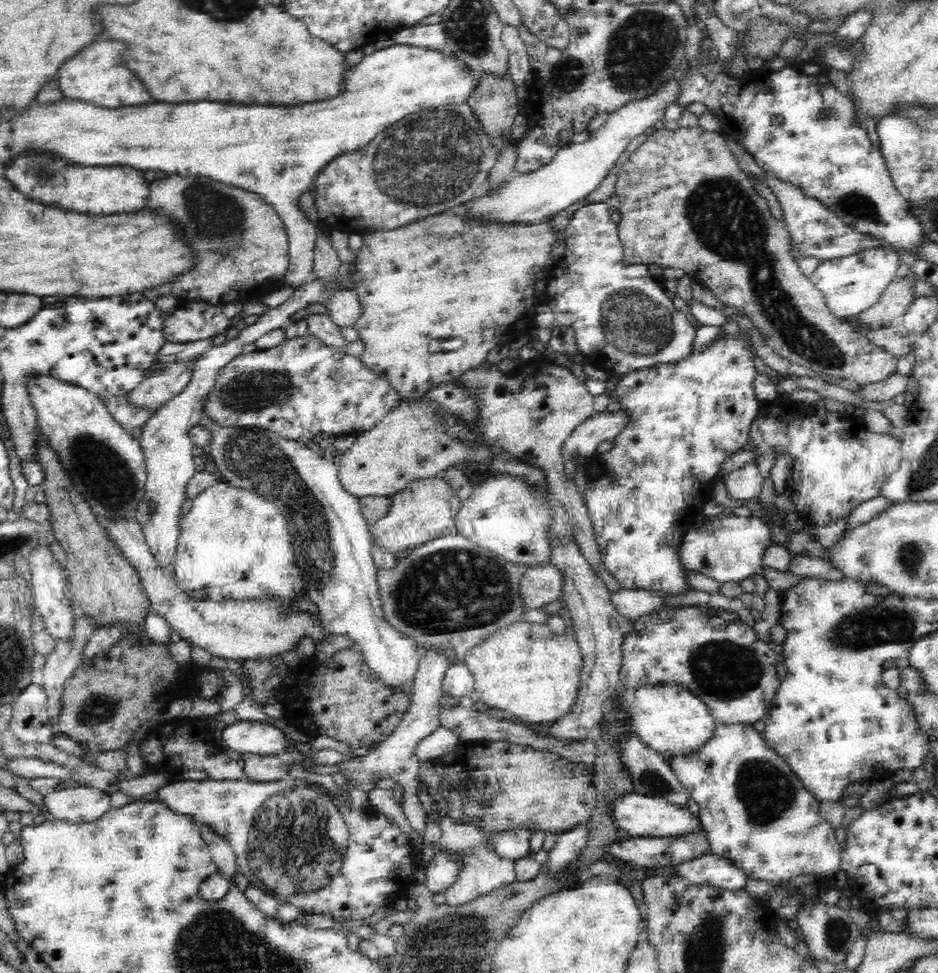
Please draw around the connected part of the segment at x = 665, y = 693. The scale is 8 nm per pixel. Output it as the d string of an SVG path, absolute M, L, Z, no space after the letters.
M674 683L642 684L634 688L629 717L639 739L666 761L678 753L696 752L713 735L717 725L707 704L690 689Z

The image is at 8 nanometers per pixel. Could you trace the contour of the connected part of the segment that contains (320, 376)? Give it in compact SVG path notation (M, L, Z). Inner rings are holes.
M302 336L285 340L268 350L242 353L220 369L215 384L207 394L206 418L212 418L216 427L258 427L270 430L283 438L300 443L312 443L317 436L359 434L372 428L390 409L403 399L388 381L374 372L366 372L360 361L339 348L324 345L320 340Z

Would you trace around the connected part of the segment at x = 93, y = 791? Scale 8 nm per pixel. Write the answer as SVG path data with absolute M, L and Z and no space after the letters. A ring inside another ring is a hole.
M68 779L58 791L45 797L45 806L55 820L71 824L92 823L111 808L111 796L96 788L79 786Z

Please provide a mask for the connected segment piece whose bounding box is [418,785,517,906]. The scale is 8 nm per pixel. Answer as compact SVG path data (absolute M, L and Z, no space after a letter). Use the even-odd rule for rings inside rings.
M418 785L419 800L422 807L427 811L436 811L440 818L441 834L441 849L442 852L457 854L462 857L462 871L458 874L458 880L450 886L449 890L444 891L446 904L450 906L462 906L468 904L476 898L480 898L486 894L490 894L493 890L514 882L517 878L515 875L514 866L516 862L502 860L496 853L491 852L490 844L487 844L486 832L478 827L469 826L468 824L457 823L454 818L450 818L445 813L438 809L438 805L427 793L425 785Z

